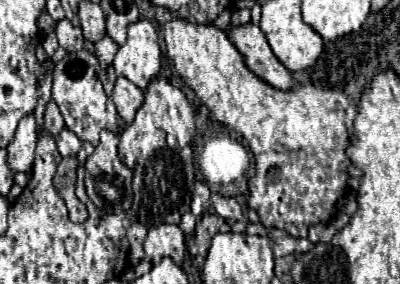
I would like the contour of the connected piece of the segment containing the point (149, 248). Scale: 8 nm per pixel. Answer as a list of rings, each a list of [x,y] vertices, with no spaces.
[[[160,224],[150,228],[144,240],[144,252],[152,264],[158,264],[164,256],[176,260],[176,264],[182,264],[186,252],[182,230],[174,224]]]

